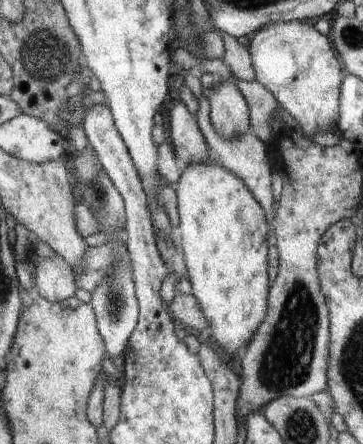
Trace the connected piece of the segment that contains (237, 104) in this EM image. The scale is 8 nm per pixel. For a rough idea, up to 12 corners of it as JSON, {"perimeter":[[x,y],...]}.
{"perimeter":[[232,81],[206,89],[224,141],[249,132],[248,105]]}

